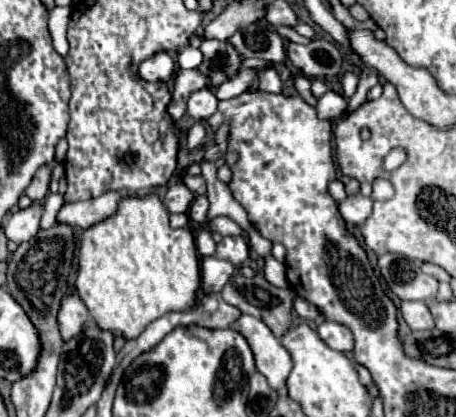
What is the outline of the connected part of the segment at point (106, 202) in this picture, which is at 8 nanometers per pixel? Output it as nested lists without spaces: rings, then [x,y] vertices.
[[[105,192],[103,196],[93,198],[93,200],[63,204],[63,208],[57,214],[57,220],[75,228],[89,228],[113,216],[123,196],[125,196],[123,192]]]

